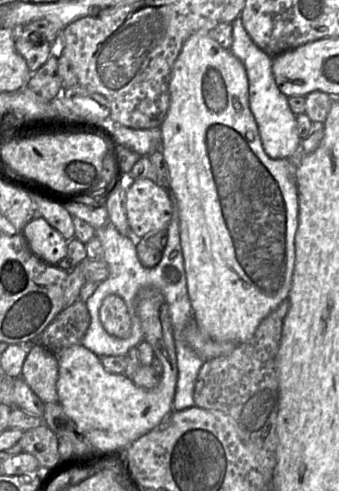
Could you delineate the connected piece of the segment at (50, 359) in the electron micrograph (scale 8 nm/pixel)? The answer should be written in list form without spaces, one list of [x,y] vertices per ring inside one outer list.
[[[40,343],[30,344],[21,377],[44,403],[57,403],[58,356]]]

